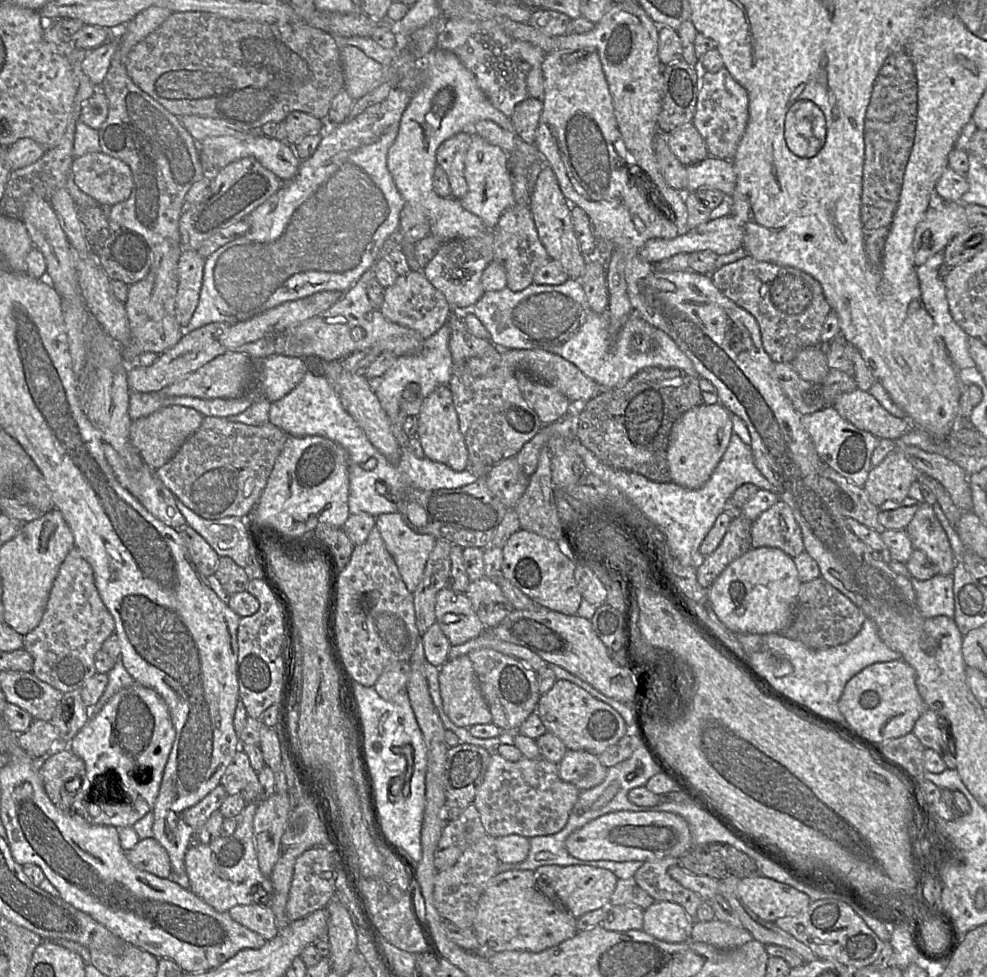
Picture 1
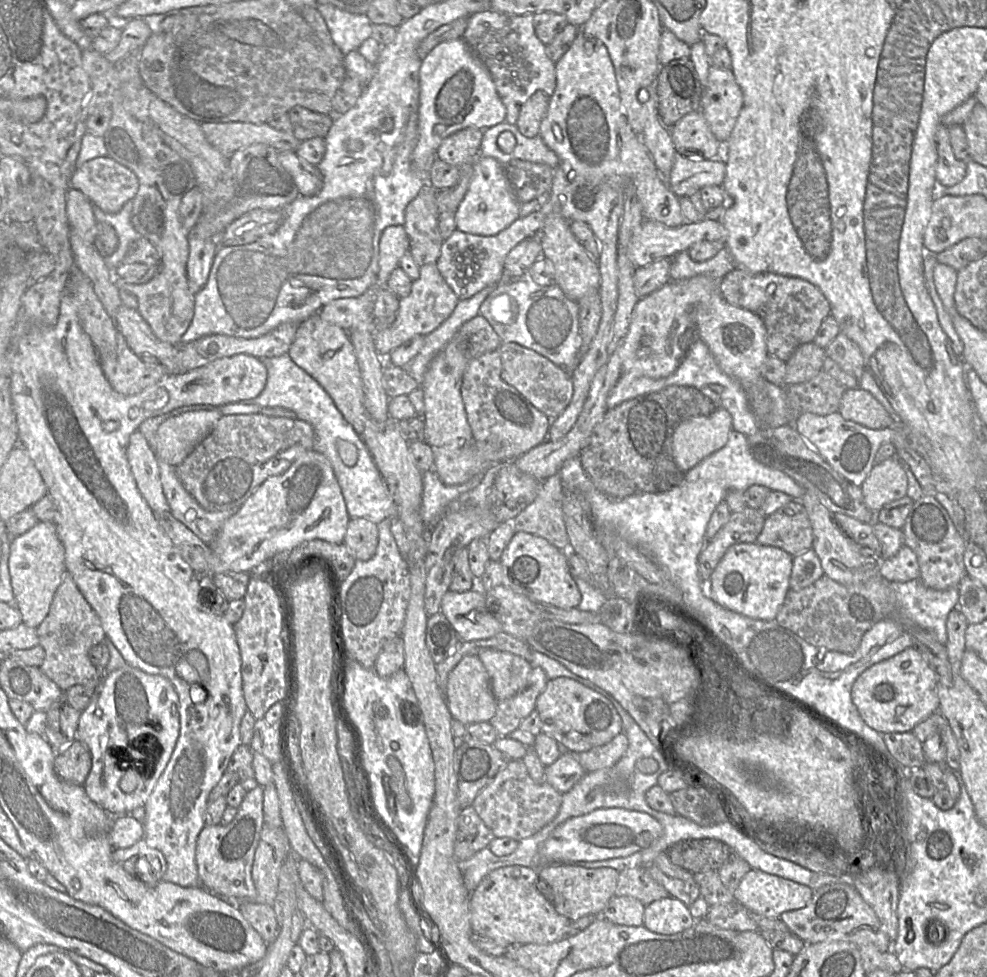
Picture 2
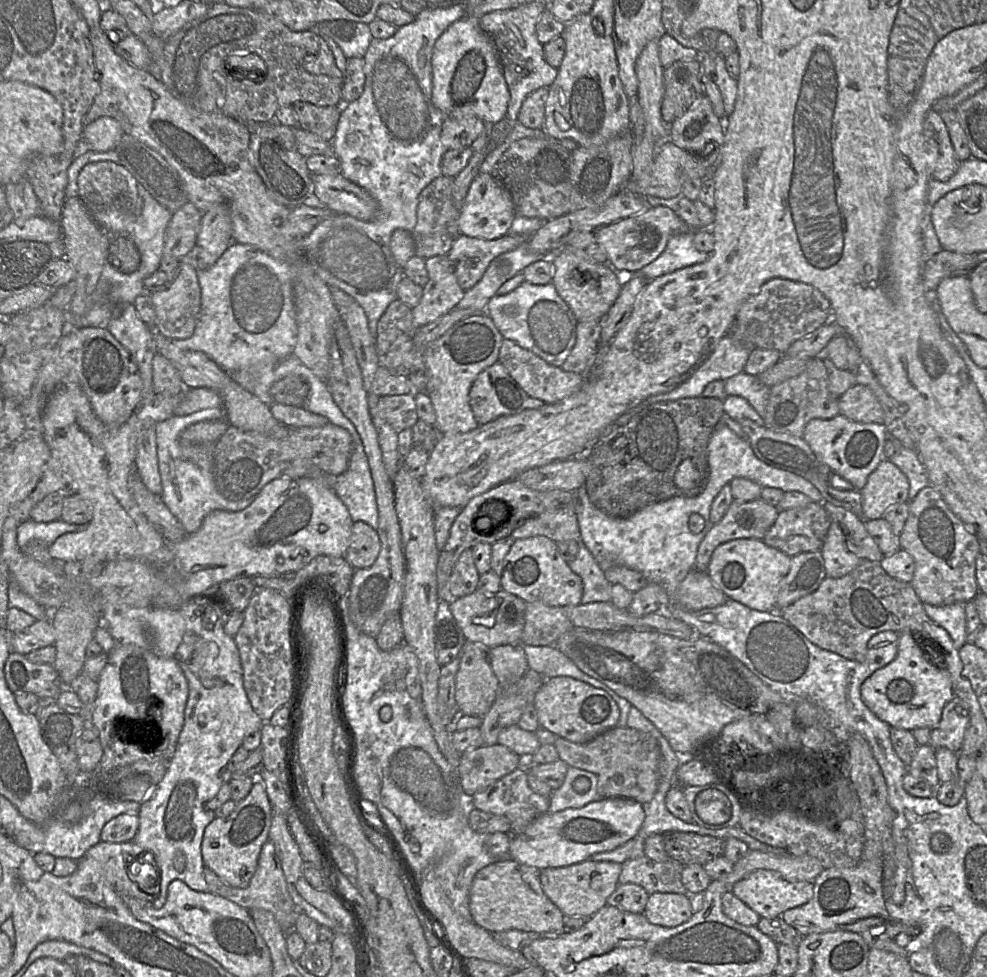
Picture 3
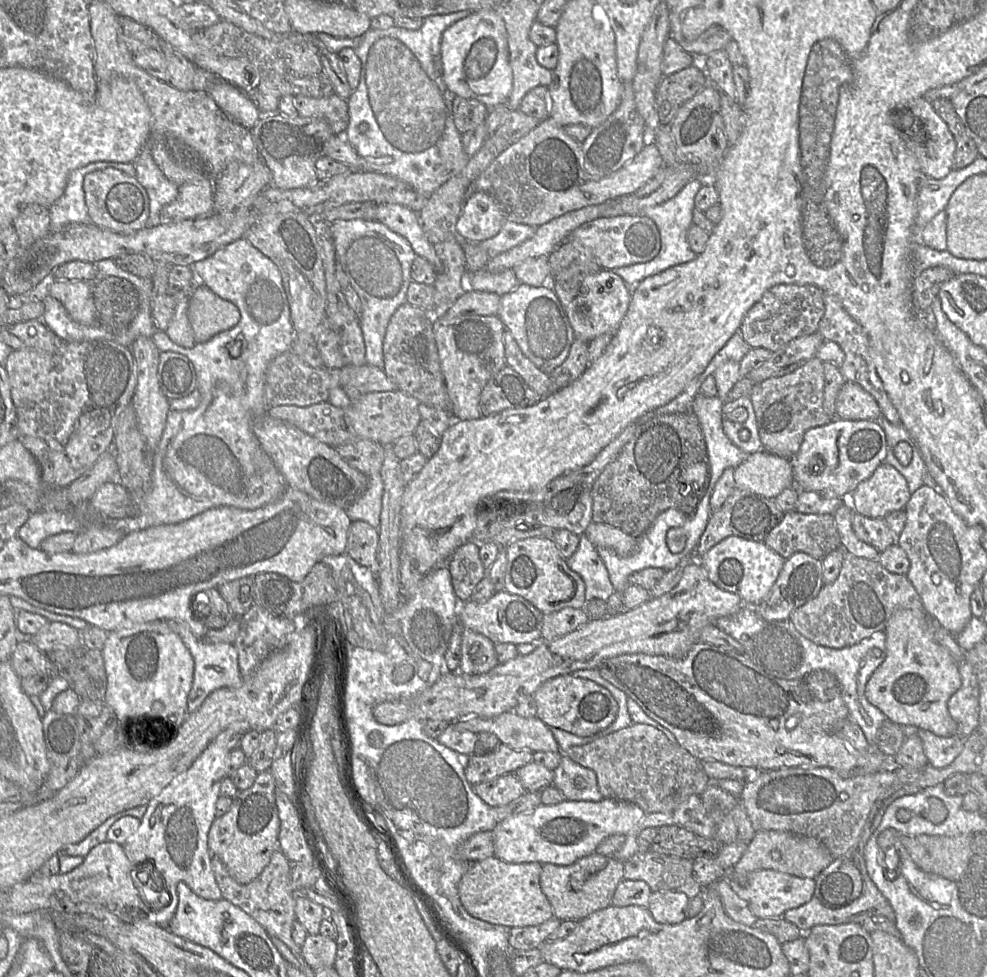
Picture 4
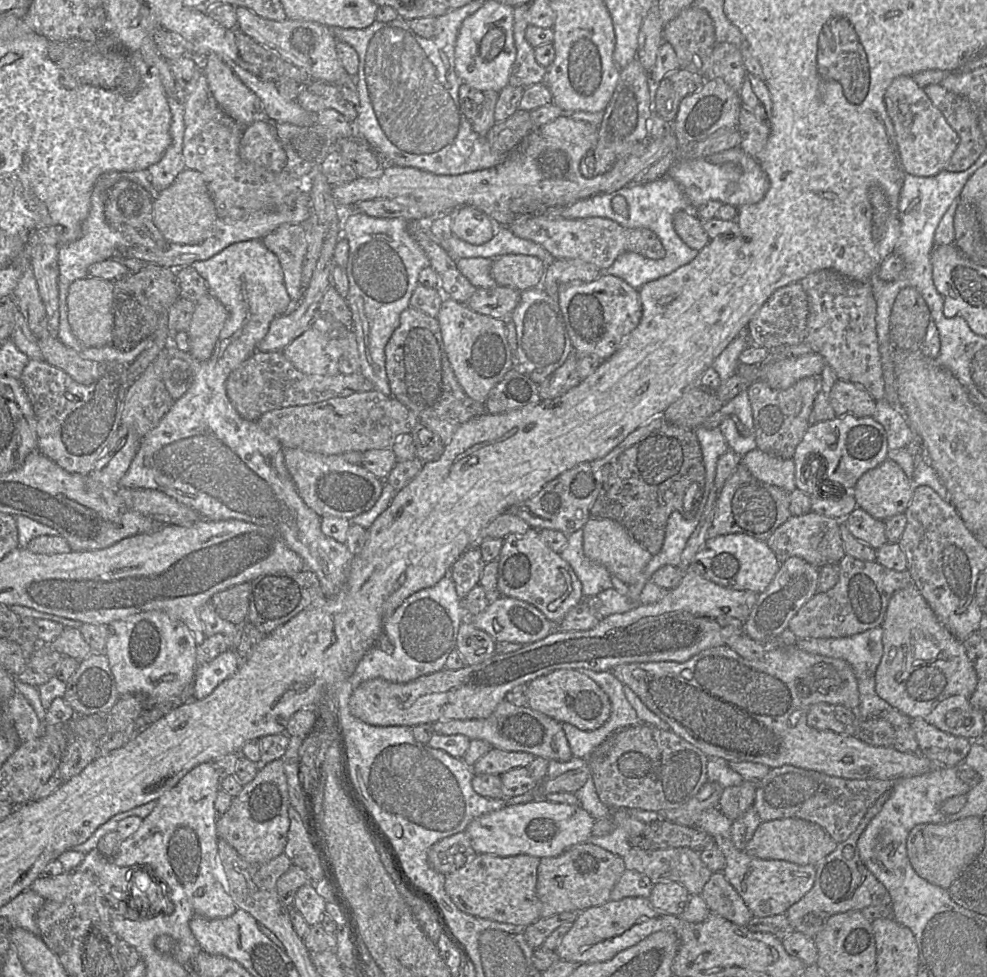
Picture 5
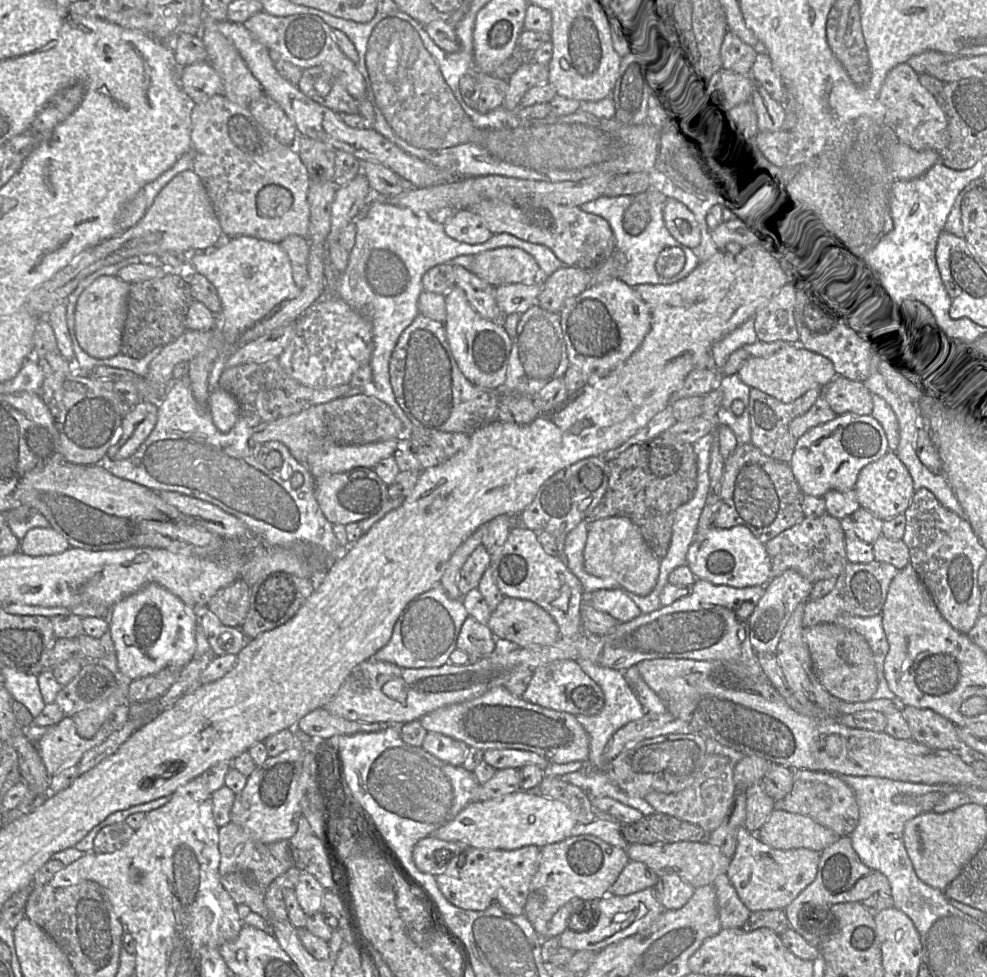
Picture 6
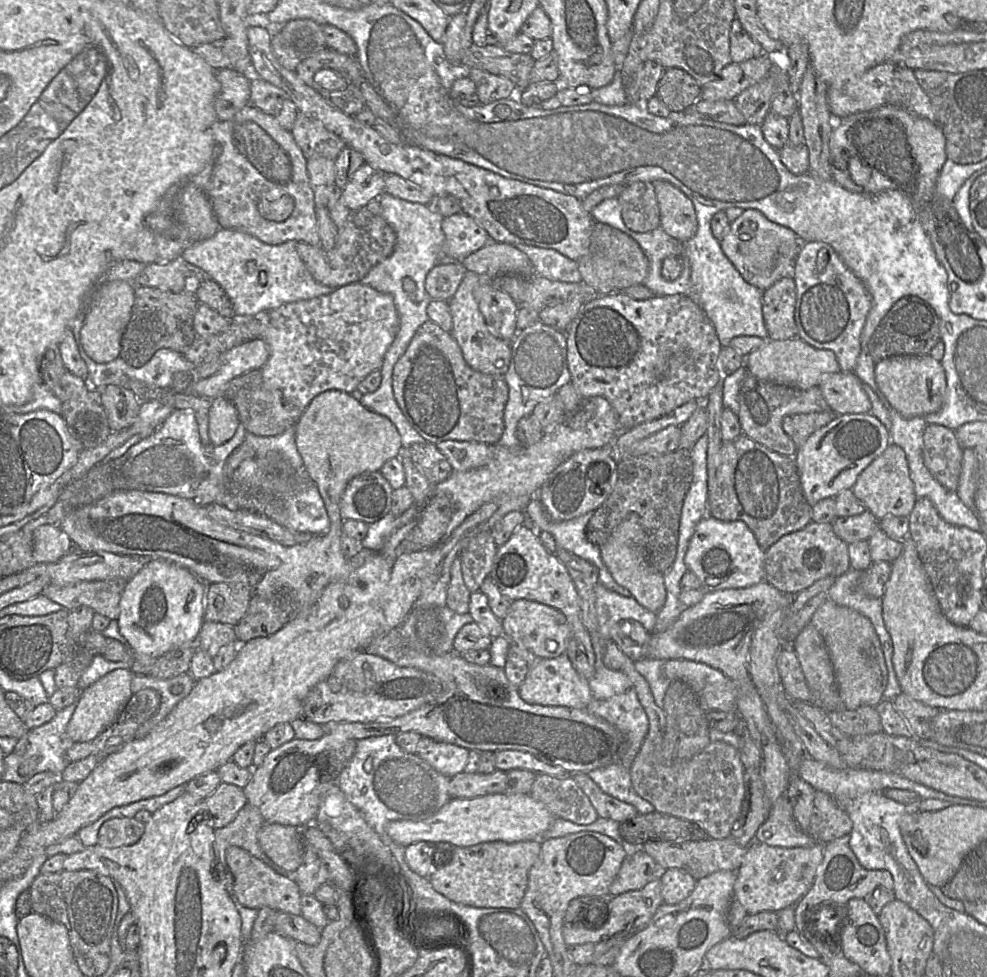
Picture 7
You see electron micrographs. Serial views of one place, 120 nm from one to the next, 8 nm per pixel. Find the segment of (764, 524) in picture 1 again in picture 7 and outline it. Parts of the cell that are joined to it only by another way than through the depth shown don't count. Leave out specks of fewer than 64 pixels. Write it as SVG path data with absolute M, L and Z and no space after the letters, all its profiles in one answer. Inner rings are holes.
M811 521L803 529L782 536L764 554L764 580L784 594L796 595L819 579L840 577L849 568L848 544L834 533L832 523Z

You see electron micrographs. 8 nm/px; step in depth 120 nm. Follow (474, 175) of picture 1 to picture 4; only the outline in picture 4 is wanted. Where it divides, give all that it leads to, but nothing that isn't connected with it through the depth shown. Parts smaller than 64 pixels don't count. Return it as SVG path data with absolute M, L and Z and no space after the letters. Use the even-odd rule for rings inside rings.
M474 191L465 200L456 223L457 237L466 242L482 242L494 237L505 216L487 193Z

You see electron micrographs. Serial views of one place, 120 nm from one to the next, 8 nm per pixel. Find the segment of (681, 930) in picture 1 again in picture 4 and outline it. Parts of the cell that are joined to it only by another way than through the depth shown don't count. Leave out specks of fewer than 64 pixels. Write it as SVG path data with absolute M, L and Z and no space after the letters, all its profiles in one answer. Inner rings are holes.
M652 892L647 909L654 920L662 924L678 924L688 918L690 899L683 892Z

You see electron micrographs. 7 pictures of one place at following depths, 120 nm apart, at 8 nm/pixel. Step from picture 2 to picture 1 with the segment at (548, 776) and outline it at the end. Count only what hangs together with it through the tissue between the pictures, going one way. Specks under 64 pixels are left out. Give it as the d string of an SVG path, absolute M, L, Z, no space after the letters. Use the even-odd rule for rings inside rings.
M567 749L557 765L560 778L580 791L600 784L607 774L607 768L600 763L598 756L587 751Z

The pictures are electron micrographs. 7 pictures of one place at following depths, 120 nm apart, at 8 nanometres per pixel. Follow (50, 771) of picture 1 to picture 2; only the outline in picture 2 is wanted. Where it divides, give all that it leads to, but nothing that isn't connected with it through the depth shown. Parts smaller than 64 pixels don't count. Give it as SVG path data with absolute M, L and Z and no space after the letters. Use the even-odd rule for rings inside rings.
M75 740L62 750L56 751L54 772L59 779L67 783L84 786L91 767L91 753L80 741Z

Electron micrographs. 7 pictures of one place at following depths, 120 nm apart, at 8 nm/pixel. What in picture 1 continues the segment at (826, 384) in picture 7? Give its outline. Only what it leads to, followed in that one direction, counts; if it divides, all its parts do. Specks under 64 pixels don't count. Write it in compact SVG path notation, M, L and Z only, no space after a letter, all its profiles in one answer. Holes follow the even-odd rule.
M859 388L839 395L831 406L842 418L878 439L897 441L914 428L909 420L893 416L868 391Z

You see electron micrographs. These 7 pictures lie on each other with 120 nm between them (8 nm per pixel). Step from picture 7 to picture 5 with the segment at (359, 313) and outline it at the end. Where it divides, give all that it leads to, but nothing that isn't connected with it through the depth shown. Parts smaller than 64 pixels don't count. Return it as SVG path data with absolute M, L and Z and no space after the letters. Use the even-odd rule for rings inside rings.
M315 318L310 327L284 350L299 371L327 376L339 373L338 362L349 340L349 329L338 321Z

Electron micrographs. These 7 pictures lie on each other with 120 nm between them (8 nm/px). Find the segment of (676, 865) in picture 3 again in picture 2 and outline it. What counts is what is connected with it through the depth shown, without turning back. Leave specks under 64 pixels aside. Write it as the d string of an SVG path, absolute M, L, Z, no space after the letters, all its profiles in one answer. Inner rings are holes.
M644 867L620 871L614 895L634 897L645 906L669 896L666 889Z

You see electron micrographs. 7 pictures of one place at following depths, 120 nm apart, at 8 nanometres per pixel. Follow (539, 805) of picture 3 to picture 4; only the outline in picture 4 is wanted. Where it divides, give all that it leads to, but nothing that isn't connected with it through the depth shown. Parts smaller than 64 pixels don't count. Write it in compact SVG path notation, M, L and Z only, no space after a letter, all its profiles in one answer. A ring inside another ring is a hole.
M505 774L489 782L474 785L473 790L492 808L505 806L527 792L515 774Z

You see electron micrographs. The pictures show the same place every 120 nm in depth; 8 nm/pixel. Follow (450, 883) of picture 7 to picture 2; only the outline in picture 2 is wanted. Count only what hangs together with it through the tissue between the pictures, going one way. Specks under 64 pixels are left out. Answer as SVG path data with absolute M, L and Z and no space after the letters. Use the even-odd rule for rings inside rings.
M513 865L487 874L470 895L472 930L505 948L527 943L549 944L566 937L571 920L559 914L538 891L537 873L536 868Z

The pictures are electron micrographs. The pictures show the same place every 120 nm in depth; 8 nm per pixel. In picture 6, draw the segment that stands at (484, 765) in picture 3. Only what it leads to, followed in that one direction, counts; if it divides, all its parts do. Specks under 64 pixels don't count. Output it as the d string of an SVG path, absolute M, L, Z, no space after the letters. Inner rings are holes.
M495 749L483 751L483 761L495 770L514 768L520 770L527 765L535 765L546 770L549 762L532 751L517 749Z

